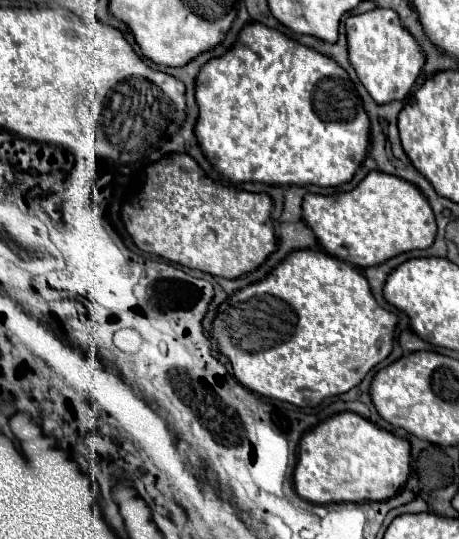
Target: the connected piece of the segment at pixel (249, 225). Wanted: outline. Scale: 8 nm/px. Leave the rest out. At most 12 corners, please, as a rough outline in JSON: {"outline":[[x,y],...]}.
{"outline":[[187,154],[123,204],[139,250],[221,278],[277,246],[267,194]]}

